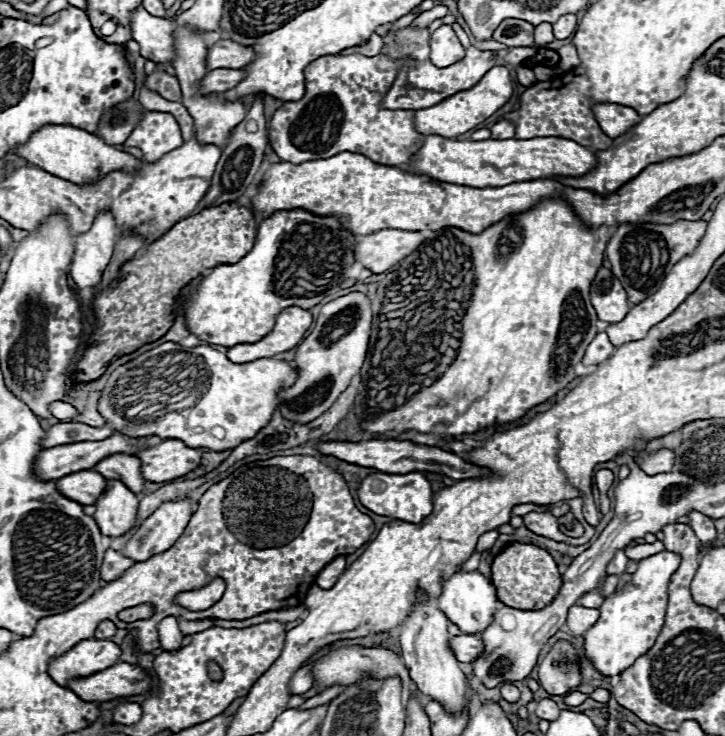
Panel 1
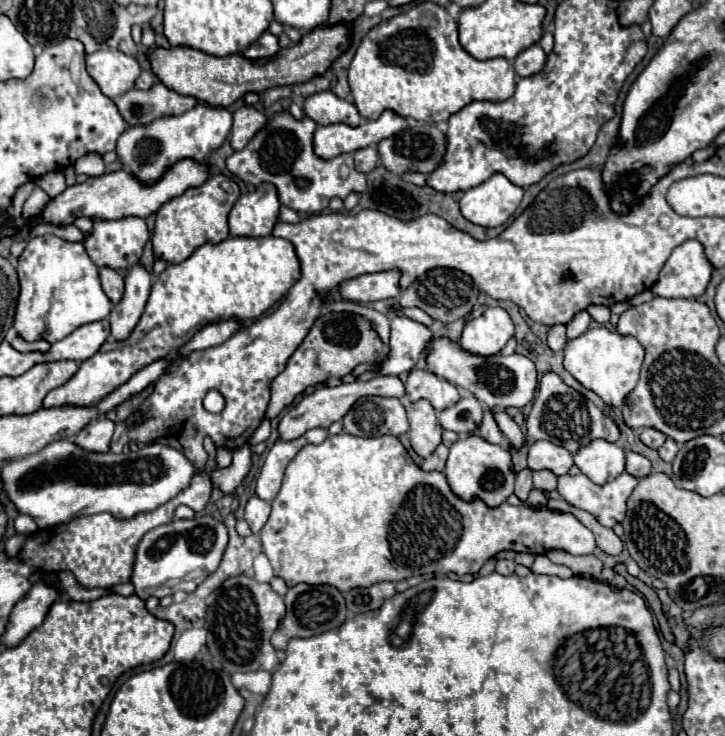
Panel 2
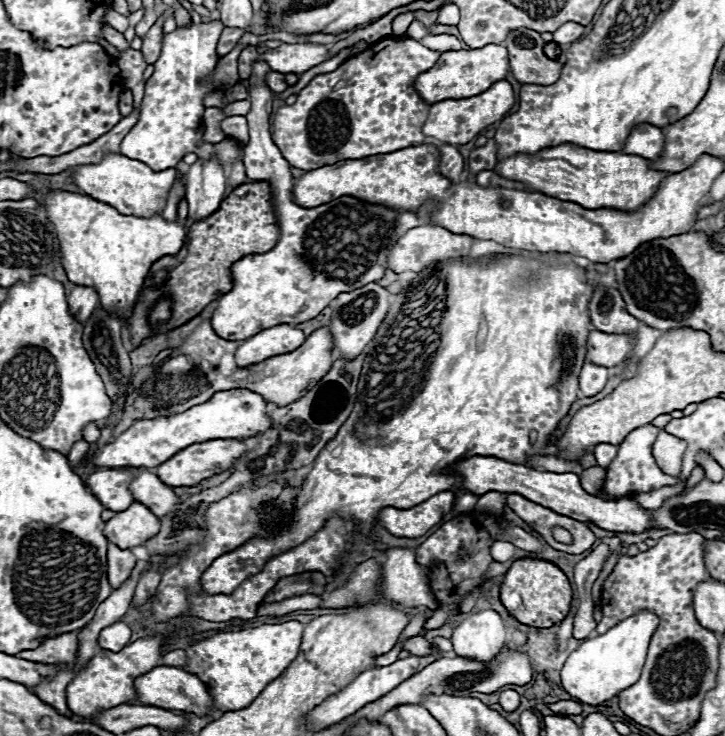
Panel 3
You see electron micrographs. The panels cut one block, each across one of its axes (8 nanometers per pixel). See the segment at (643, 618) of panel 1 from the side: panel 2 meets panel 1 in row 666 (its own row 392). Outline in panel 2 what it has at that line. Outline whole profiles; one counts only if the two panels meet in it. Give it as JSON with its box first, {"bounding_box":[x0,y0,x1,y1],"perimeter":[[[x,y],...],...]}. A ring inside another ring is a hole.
{"bounding_box":[564,326,644,408],"perimeter":[[[604,326],[588,328],[578,338],[572,338],[564,346],[564,368],[588,390],[596,392],[606,404],[620,408],[626,392],[634,388],[640,376],[640,366],[644,360],[644,348],[634,336],[622,336]]]}

